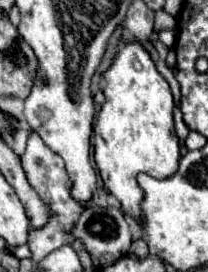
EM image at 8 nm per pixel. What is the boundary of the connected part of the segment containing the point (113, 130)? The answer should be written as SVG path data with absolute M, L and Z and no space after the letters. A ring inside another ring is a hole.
M126 43L104 73L104 79L106 101L94 123L94 161L104 187L120 201L122 211L142 223L140 203L144 191L140 191L136 181L138 173L168 179L178 171L180 143L174 131L170 85L156 71L154 61L140 43Z

